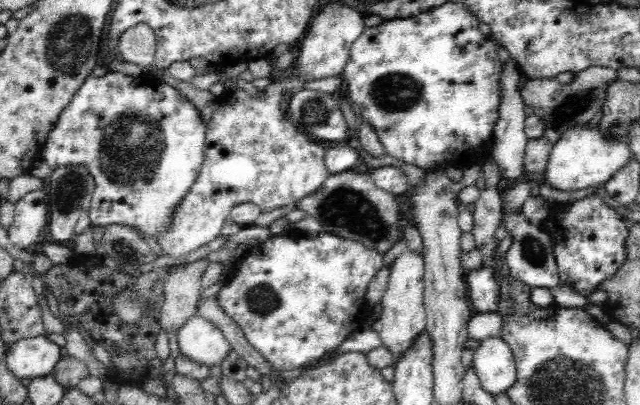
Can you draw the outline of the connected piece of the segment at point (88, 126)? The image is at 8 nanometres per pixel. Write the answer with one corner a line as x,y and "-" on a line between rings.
112,71
102,78
90,76
82,83
48,135
41,158
52,169
84,166
88,171
94,181
92,208
88,213
92,226
130,225
148,236
156,236
173,222
174,208
198,176
205,160
206,130
207,124
195,104
176,88
160,80
144,80

